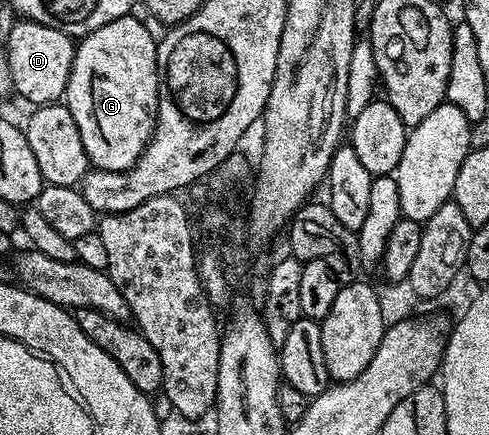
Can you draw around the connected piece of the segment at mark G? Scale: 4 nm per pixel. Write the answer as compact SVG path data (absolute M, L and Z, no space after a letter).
M121 16L100 26L100 30L81 37L68 74L65 106L72 110L72 119L80 129L80 142L84 142L91 165L103 172L123 172L134 167L154 133L154 121L158 115L158 40L136 16Z

